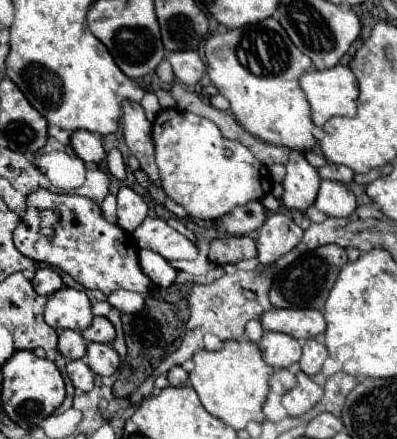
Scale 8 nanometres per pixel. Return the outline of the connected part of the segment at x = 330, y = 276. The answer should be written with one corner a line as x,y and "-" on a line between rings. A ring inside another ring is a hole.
323,245
315,251
301,255
297,261
279,271
271,285
271,305
273,307
297,307
297,309
321,309
325,299
339,275
339,269
347,263
347,253
339,245

